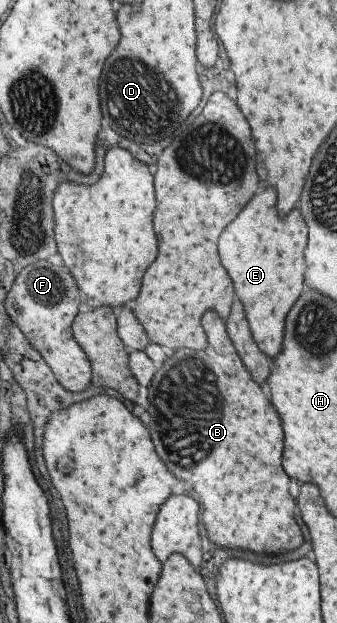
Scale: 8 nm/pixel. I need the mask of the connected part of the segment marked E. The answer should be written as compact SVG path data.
M268 186L260 194L252 196L252 200L242 208L242 212L238 212L238 216L228 224L228 228L220 232L220 238L218 238L218 254L220 254L222 268L228 272L234 284L236 296L244 306L248 328L258 350L270 361L278 356L282 348L286 314L302 292L302 274L304 274L302 248L306 246L306 224L300 212L294 208L284 218L278 218L274 206L276 206L276 192L272 186Z

